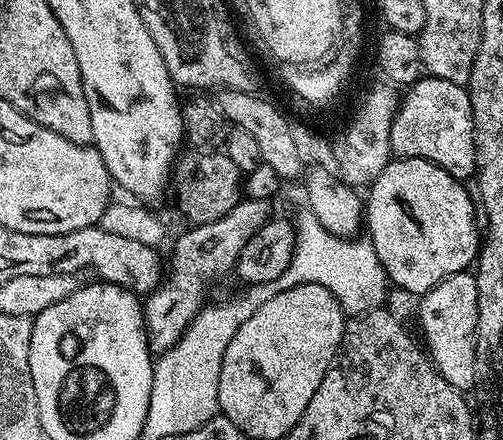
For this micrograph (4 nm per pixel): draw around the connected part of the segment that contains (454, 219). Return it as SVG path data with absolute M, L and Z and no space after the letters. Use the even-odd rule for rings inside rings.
M393 157L382 169L381 175L374 179L368 192L367 237L393 287L401 286L415 296L422 296L442 279L463 274L475 263L482 238L478 233L474 204L461 179L450 176L450 172L430 160Z

